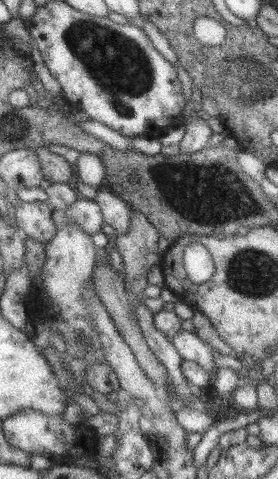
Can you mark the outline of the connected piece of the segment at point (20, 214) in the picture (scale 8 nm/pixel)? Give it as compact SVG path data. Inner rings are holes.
M21 202L16 206L16 220L19 229L32 240L42 242L44 246L54 238L57 226L52 218L53 208L46 202L26 203Z

